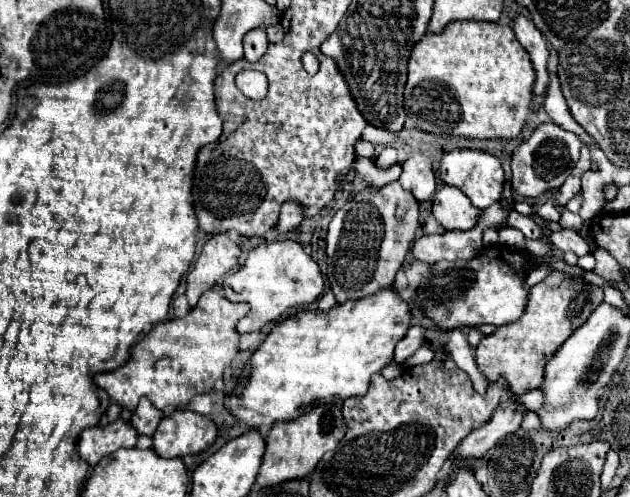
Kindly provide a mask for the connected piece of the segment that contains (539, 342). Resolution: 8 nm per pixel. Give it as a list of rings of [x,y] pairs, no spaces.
[[[551,271],[541,283],[531,287],[527,307],[519,321],[499,327],[493,335],[481,339],[475,349],[475,363],[489,383],[505,379],[511,395],[519,397],[537,389],[543,381],[543,363],[579,329],[589,313],[603,301],[601,289],[591,285],[589,293],[575,293],[563,271]]]

